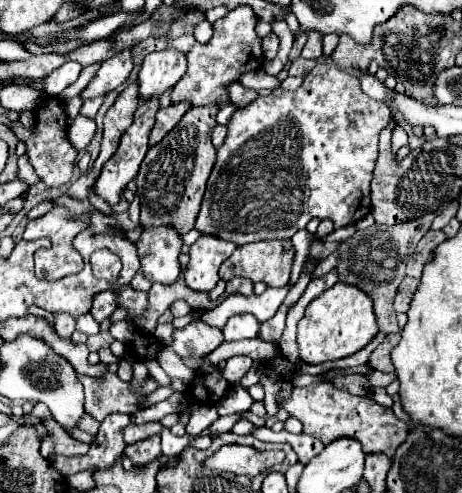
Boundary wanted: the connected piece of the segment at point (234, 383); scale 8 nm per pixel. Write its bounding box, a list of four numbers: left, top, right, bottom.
[222,357,252,391]

